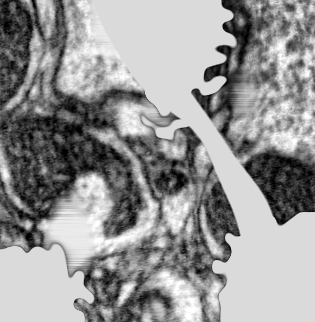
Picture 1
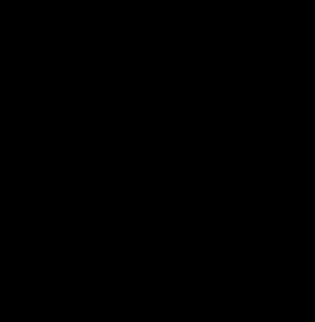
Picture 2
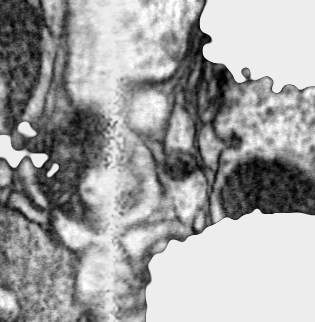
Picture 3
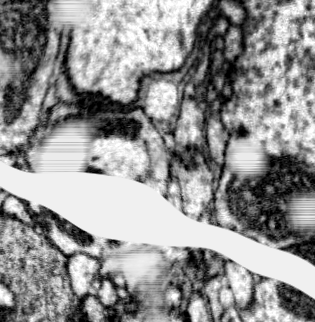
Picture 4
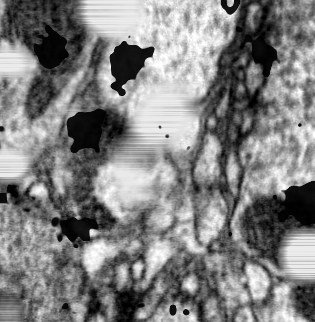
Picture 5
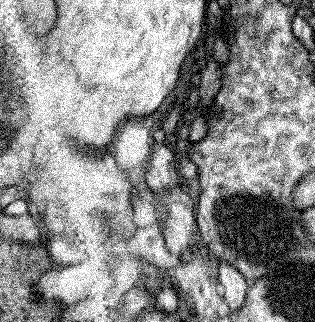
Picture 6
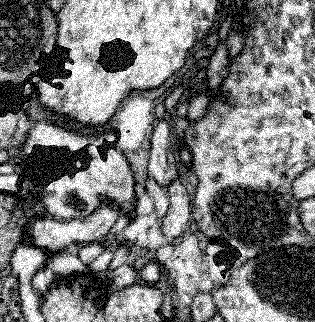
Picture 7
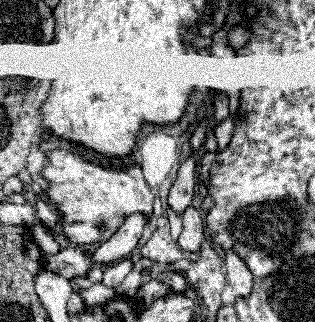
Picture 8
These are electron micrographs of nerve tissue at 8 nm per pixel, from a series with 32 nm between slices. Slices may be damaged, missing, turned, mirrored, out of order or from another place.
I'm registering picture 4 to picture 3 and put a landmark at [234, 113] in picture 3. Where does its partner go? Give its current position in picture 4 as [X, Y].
[241, 103]

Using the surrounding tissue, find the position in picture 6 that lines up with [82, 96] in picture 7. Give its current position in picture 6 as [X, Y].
[78, 122]

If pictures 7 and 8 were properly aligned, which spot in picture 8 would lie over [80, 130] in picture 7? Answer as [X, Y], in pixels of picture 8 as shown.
[99, 153]

